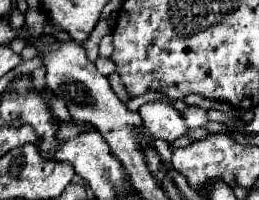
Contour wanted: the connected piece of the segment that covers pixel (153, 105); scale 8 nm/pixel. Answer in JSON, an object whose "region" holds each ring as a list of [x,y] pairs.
{"region":[[[150,102],[140,106],[140,116],[144,126],[150,130],[154,138],[174,142],[188,134],[188,124],[184,124],[184,116],[170,102]]]}

